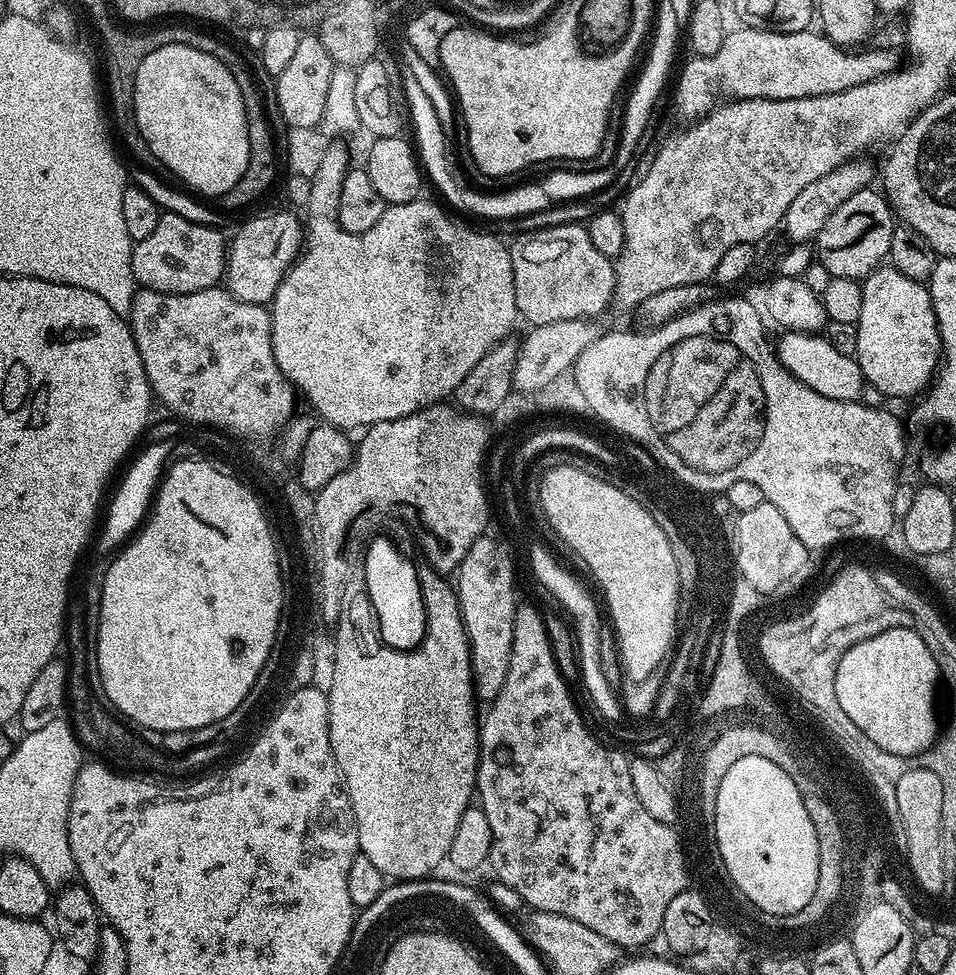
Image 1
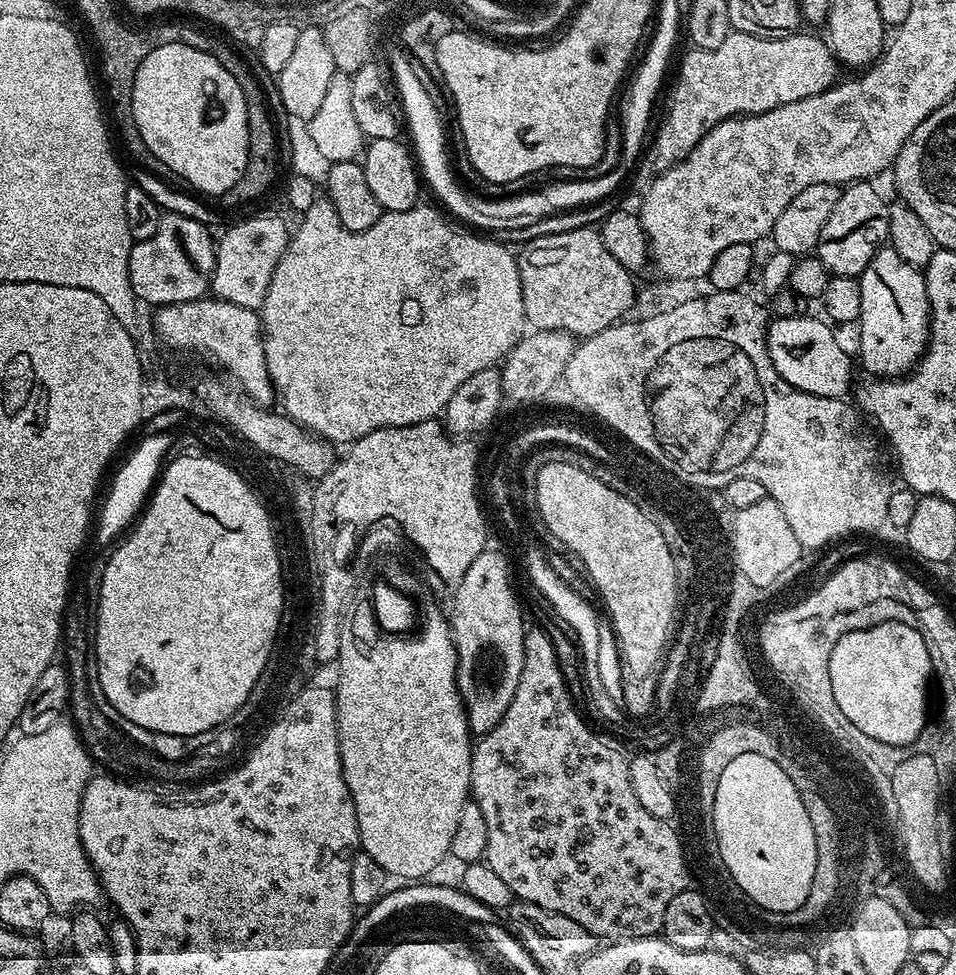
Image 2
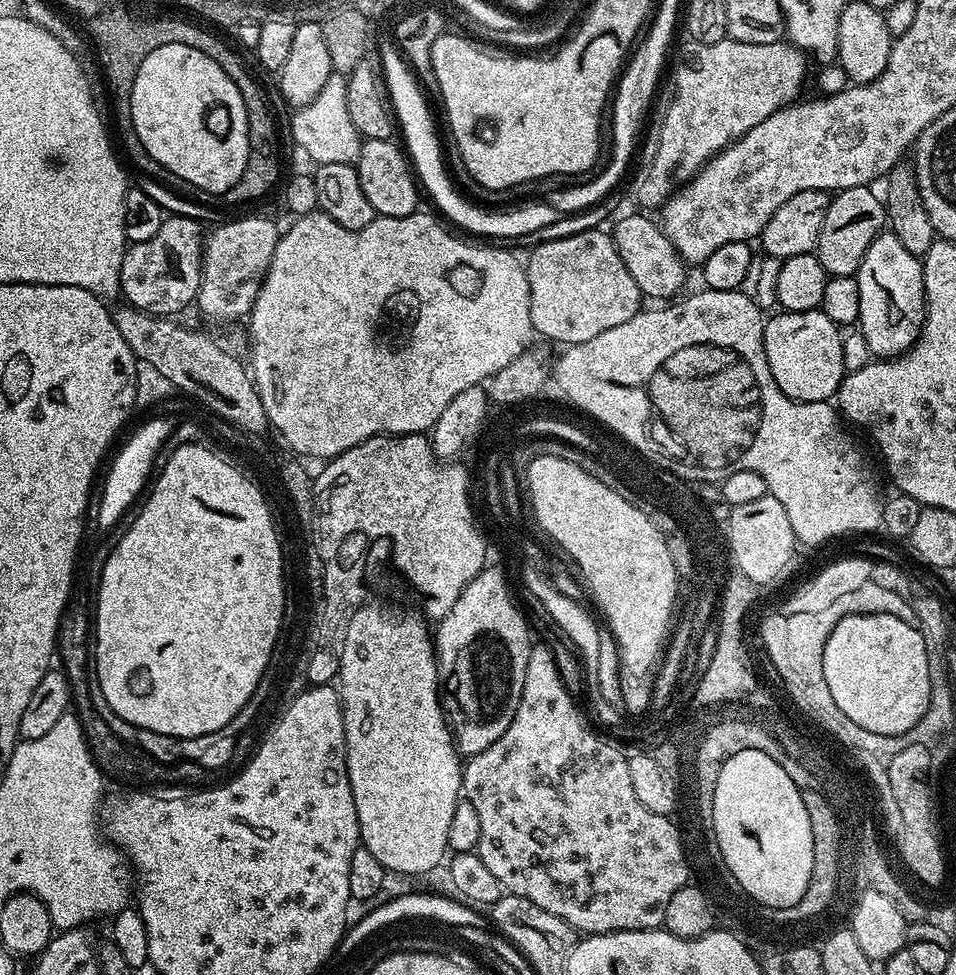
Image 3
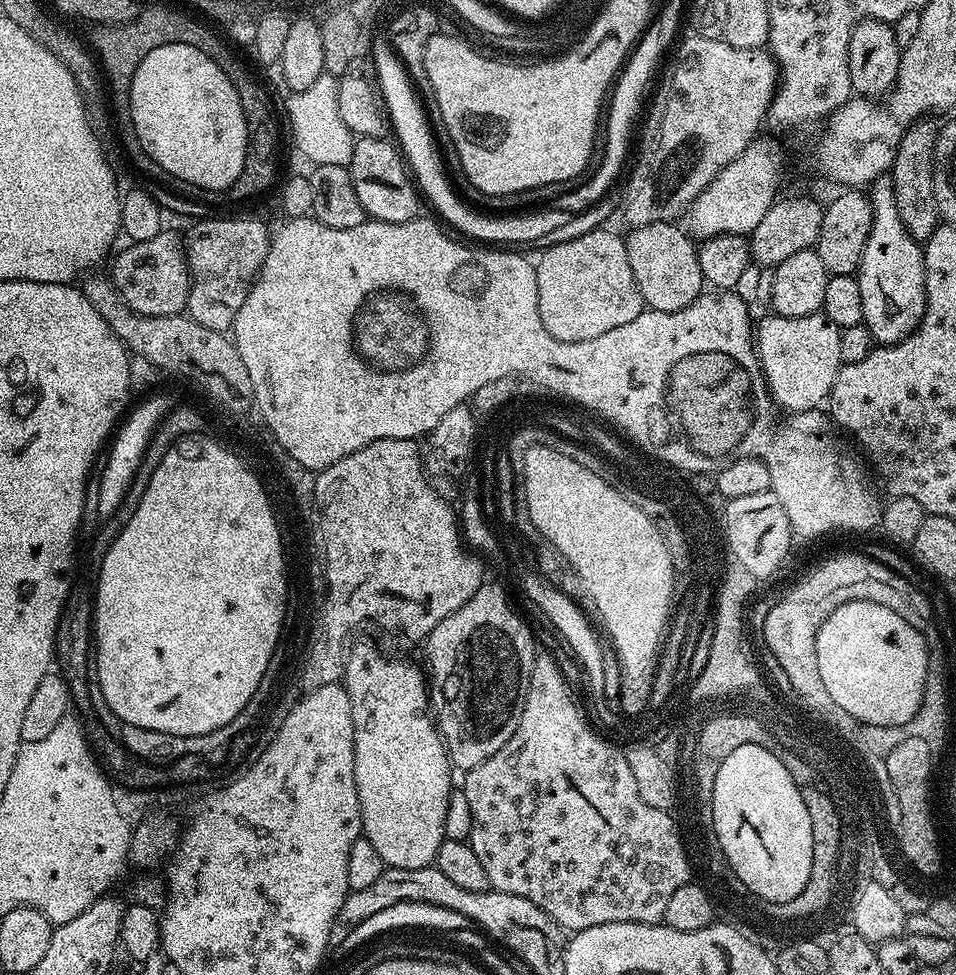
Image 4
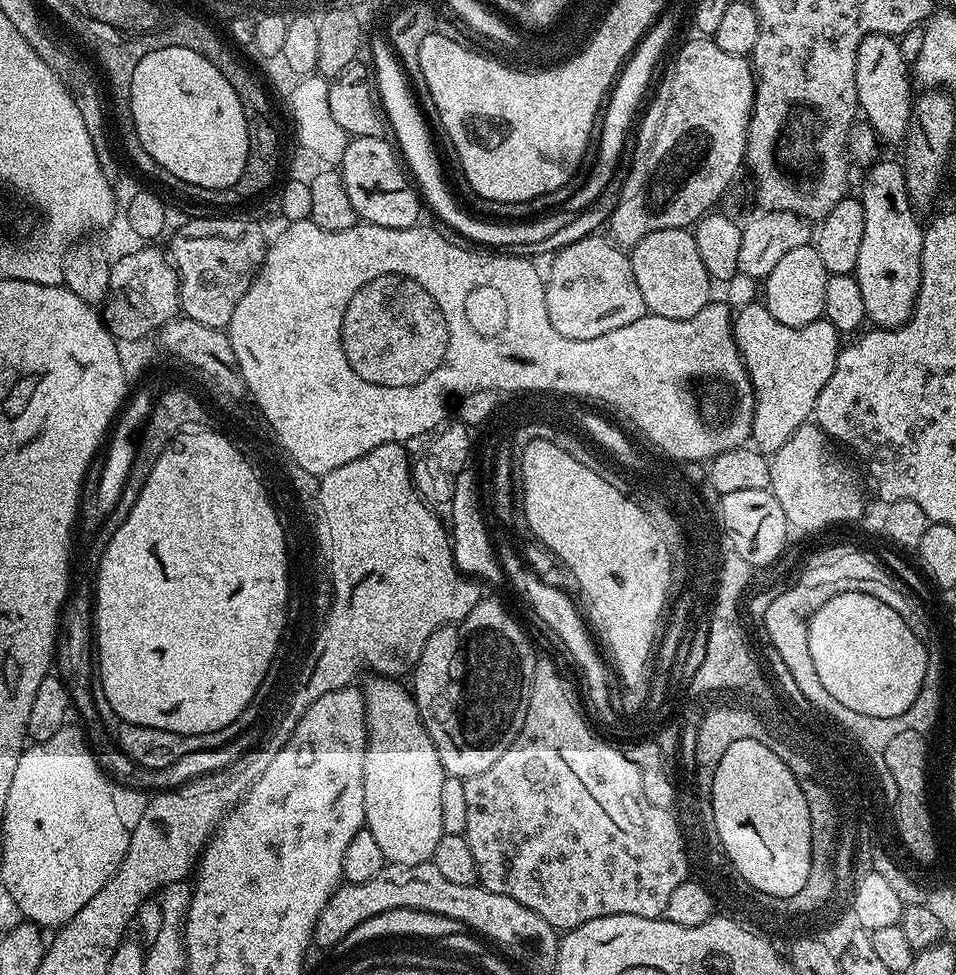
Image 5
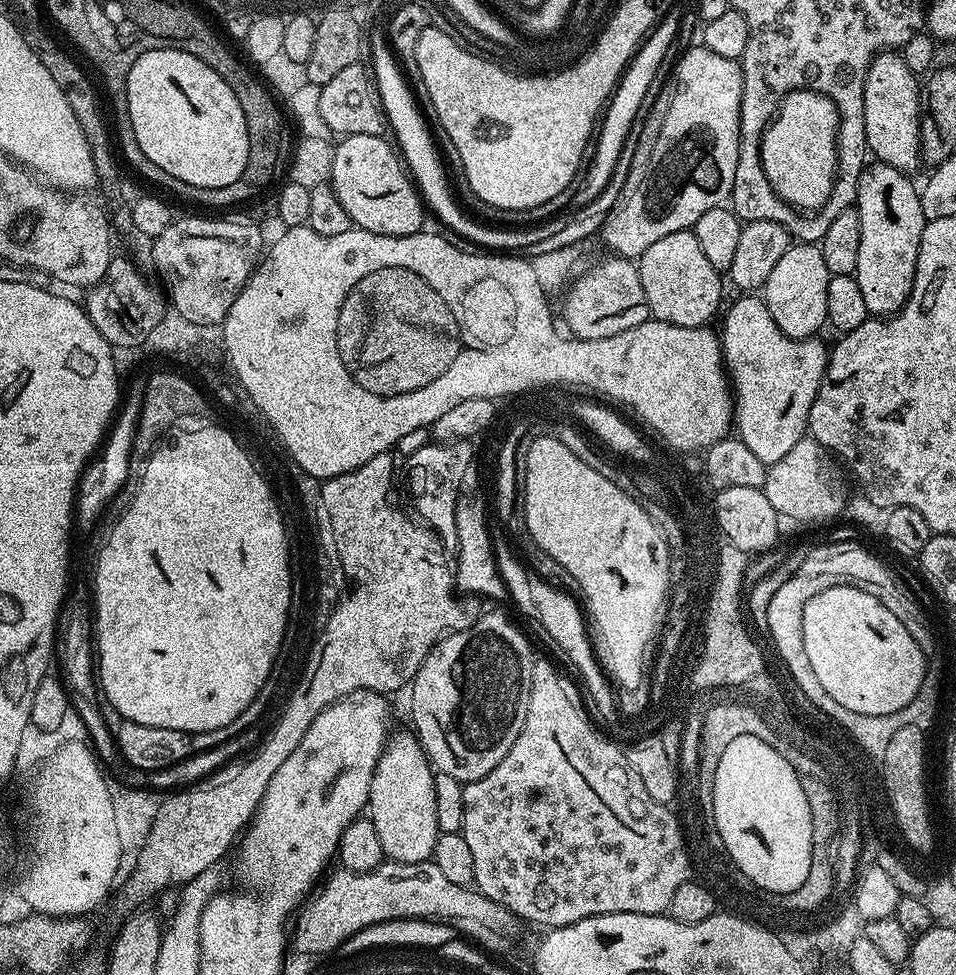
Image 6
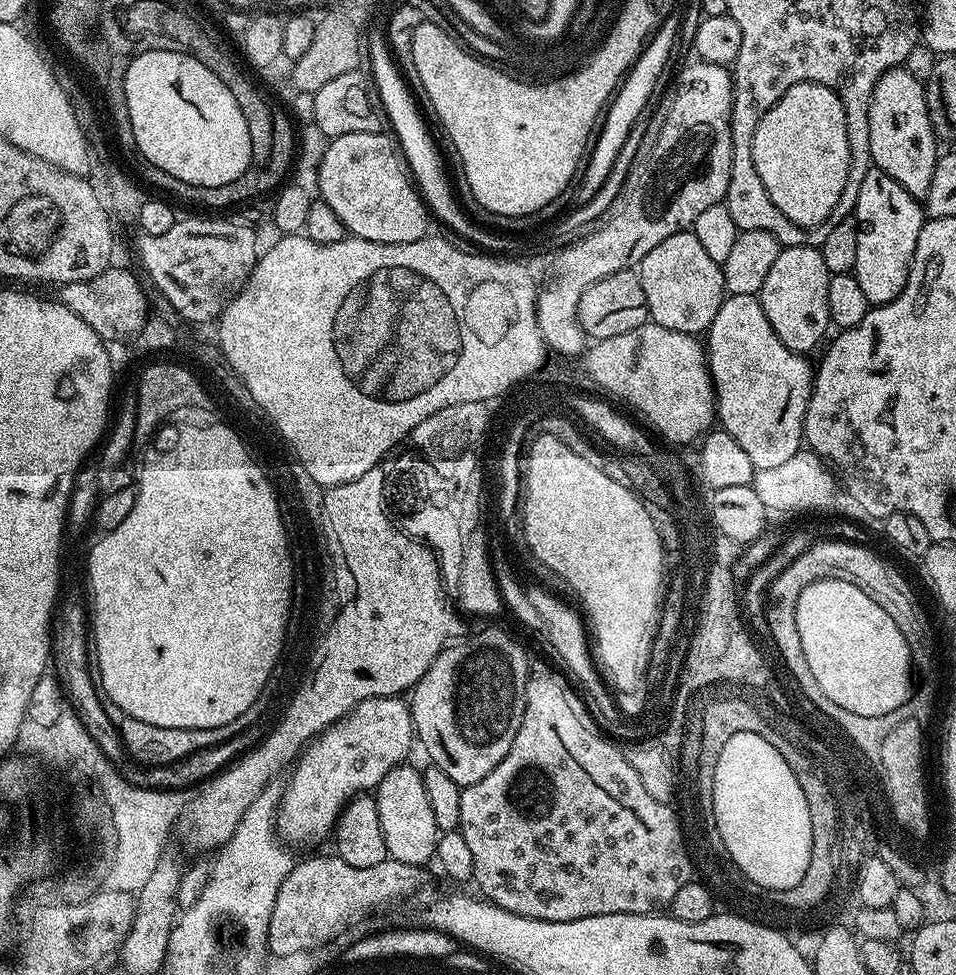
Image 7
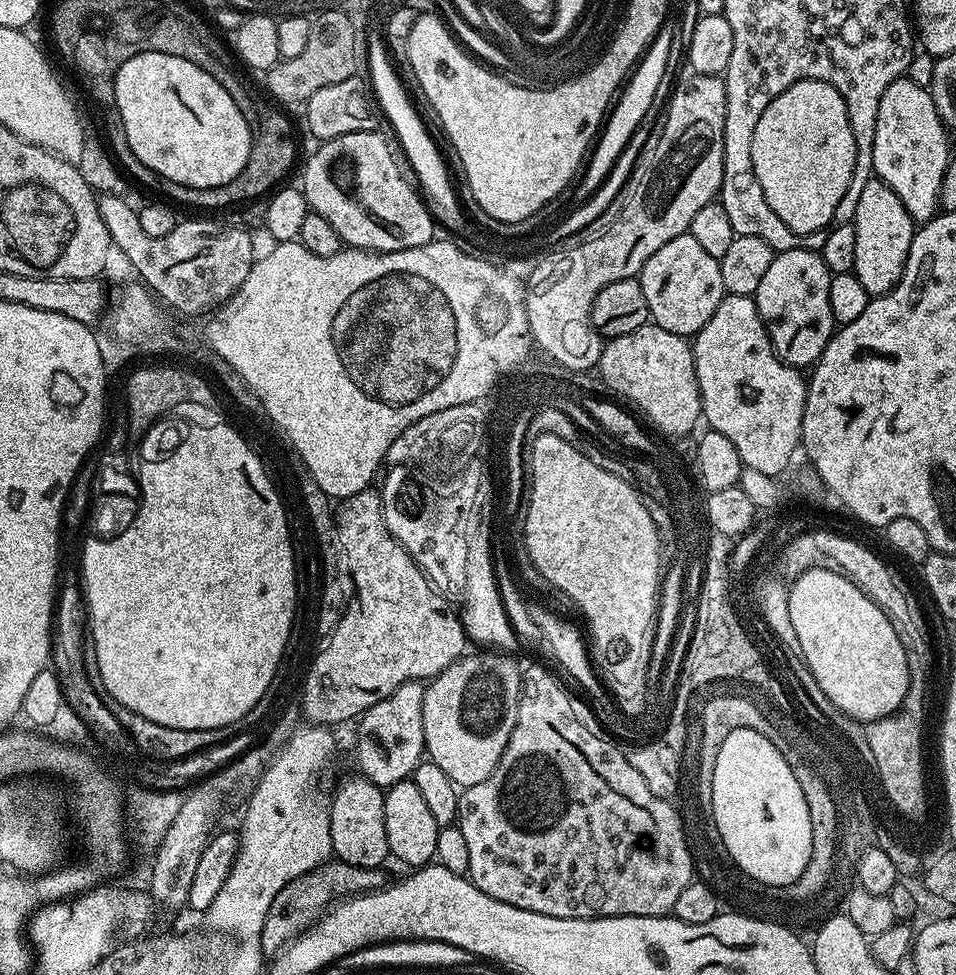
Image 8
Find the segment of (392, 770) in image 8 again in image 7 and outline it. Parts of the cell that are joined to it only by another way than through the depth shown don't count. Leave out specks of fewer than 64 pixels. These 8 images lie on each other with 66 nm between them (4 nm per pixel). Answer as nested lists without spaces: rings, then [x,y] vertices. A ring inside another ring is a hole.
[[[383,696],[370,698],[351,708],[344,717],[325,728],[315,740],[301,751],[294,767],[292,777],[288,780],[288,788],[283,789],[280,807],[276,818],[279,835],[289,845],[320,844],[333,835],[336,821],[340,819],[344,807],[355,797],[371,793],[386,778],[391,768],[401,767],[414,745],[414,729],[412,726],[412,710],[407,699],[400,696]]]

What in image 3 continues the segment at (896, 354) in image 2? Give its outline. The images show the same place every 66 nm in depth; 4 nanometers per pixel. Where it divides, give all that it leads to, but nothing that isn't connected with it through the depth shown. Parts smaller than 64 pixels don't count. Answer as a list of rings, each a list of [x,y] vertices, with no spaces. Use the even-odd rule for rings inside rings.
[[[890,230],[881,232],[862,266],[856,271],[858,282],[858,329],[864,335],[864,344],[876,358],[891,358],[908,351],[924,328],[926,297],[924,295],[924,265],[921,257],[910,254]]]

